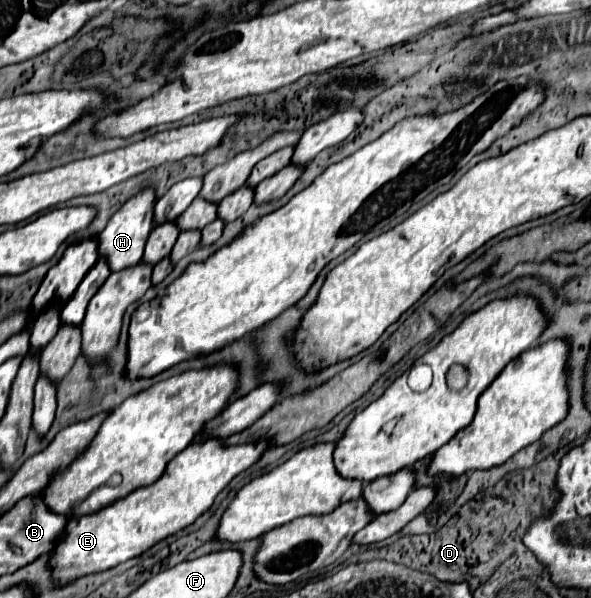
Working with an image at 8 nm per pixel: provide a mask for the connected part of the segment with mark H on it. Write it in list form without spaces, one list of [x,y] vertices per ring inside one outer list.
[[[142,189],[142,193],[134,195],[114,217],[108,221],[106,229],[100,233],[100,257],[104,257],[112,271],[122,271],[130,265],[136,265],[142,259],[144,243],[152,231],[152,217],[154,217],[154,189]]]

